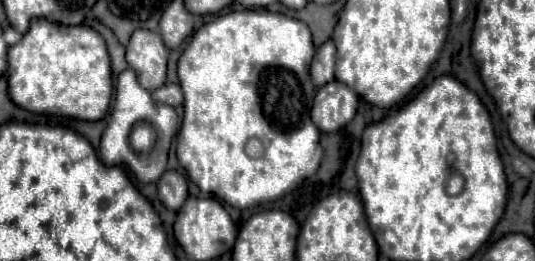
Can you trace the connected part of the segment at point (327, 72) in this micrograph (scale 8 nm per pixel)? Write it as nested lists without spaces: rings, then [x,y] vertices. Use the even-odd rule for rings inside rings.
[[[325,42],[323,46],[317,48],[313,62],[311,62],[311,80],[315,86],[323,86],[333,80],[333,70],[335,70],[335,44]]]

